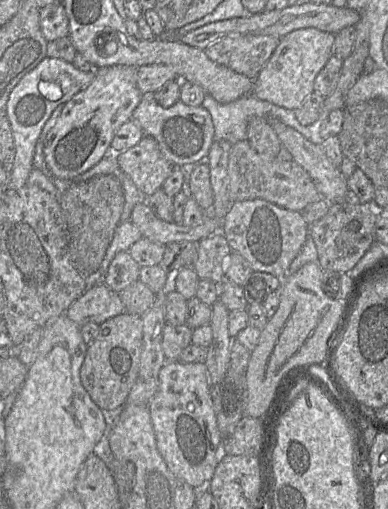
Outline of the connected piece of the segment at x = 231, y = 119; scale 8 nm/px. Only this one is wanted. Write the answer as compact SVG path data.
M252 92L243 95L239 99L221 104L217 102L212 96L206 94L202 106L210 113L214 125L214 140L226 140L232 145L247 139L247 128L250 120L254 117L264 117L268 119L277 119L287 126L292 127L301 133L306 139L314 142L321 143L324 139L318 136L319 127L323 120L317 120L310 126L301 125L296 119L294 110L279 107L270 102L258 99Z

